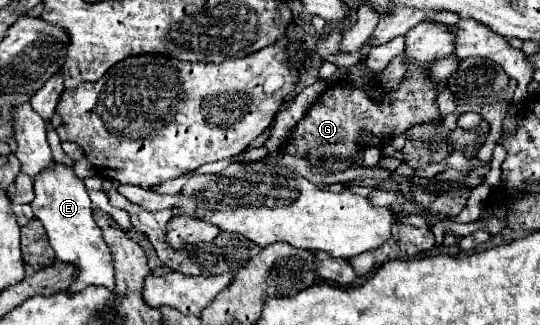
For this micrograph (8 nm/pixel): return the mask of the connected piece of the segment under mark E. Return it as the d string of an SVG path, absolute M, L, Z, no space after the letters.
M54 165L52 169L42 171L34 181L34 201L30 203L34 217L44 225L50 247L56 253L60 263L74 265L78 269L76 279L66 289L66 293L78 293L88 285L102 285L114 291L114 265L108 245L102 239L102 231L92 217L90 197L82 179L74 175L72 167Z

